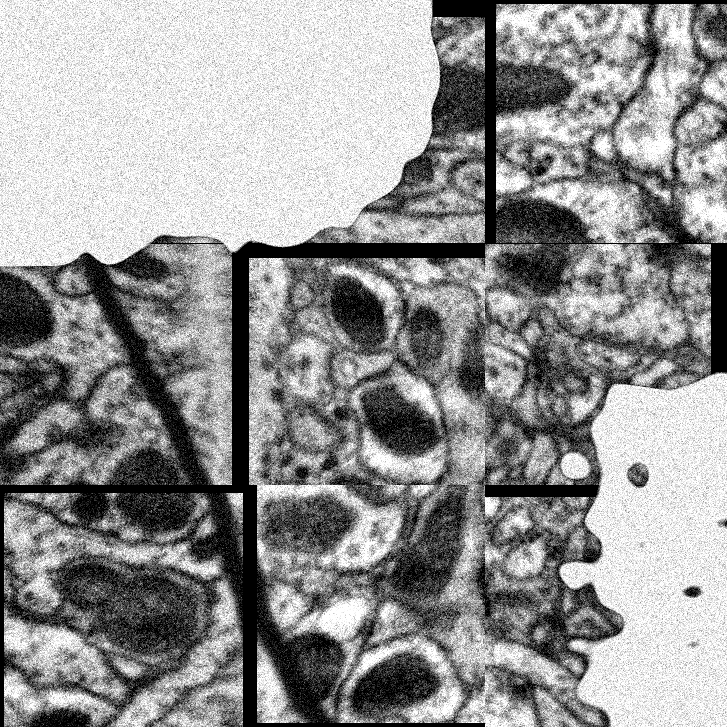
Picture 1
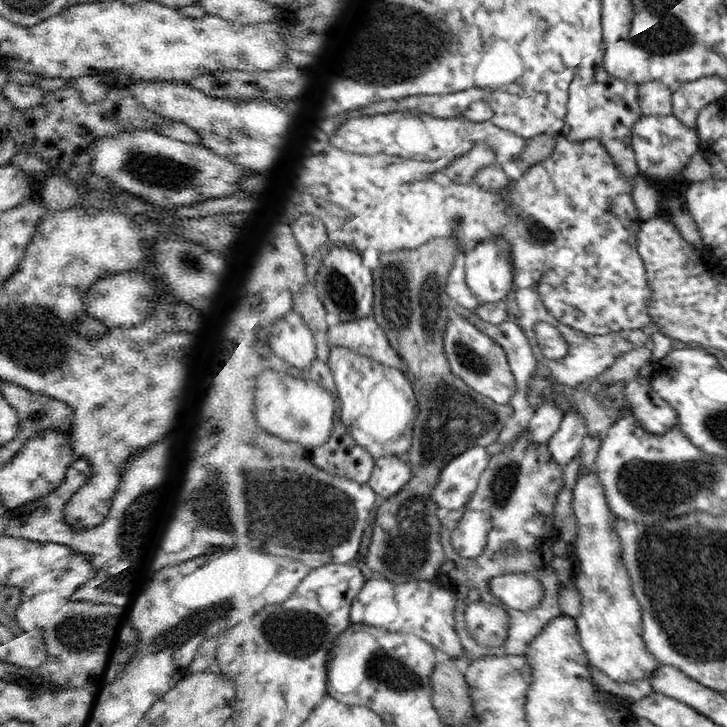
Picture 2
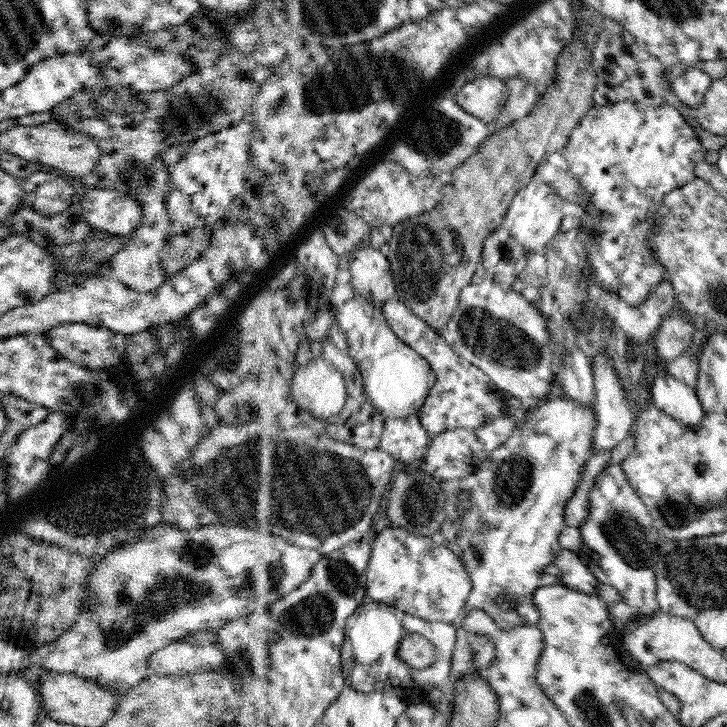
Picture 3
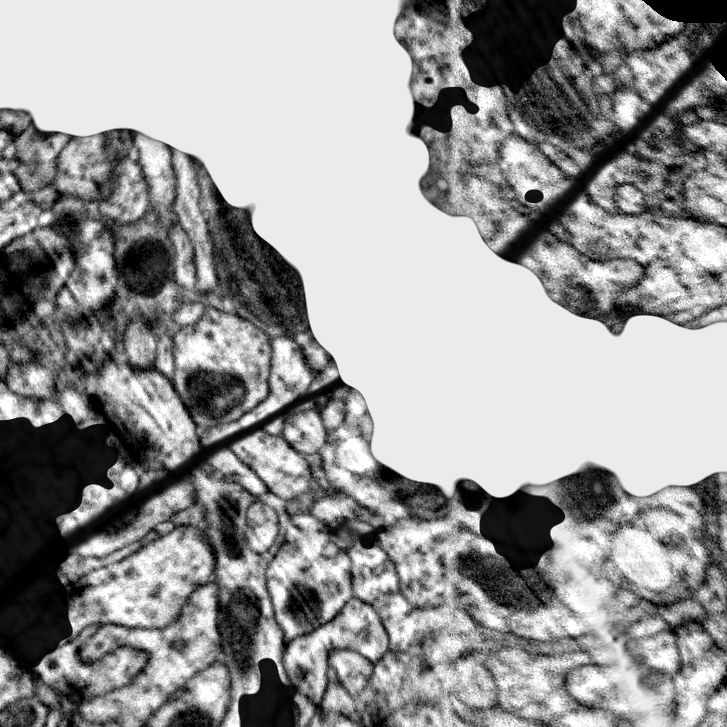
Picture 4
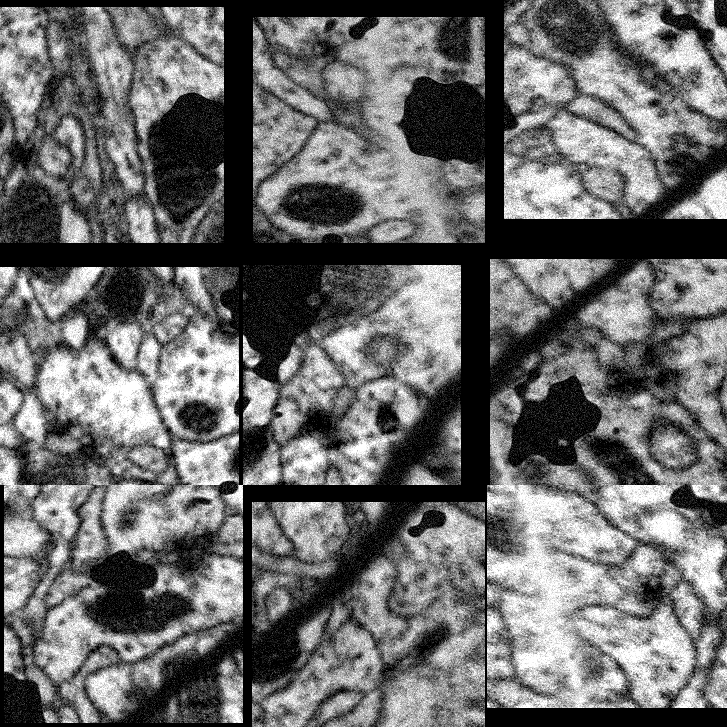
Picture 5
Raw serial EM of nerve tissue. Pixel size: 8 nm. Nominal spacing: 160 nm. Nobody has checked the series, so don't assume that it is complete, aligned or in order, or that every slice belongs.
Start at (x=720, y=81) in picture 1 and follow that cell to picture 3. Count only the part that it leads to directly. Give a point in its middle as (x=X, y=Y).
(x=692, y=86)

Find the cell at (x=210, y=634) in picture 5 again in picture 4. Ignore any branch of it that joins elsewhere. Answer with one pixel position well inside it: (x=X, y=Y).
(x=181, y=650)

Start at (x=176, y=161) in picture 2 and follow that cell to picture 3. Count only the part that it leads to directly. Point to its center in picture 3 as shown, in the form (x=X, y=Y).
(x=109, y=214)

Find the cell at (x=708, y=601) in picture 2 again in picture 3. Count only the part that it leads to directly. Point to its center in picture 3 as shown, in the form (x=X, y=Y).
(x=716, y=582)

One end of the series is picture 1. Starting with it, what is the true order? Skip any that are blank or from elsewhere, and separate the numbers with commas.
1, 2, 3, 4, 5

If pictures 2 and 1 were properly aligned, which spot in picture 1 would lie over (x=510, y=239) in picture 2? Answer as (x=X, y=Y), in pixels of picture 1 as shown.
(x=538, y=252)

